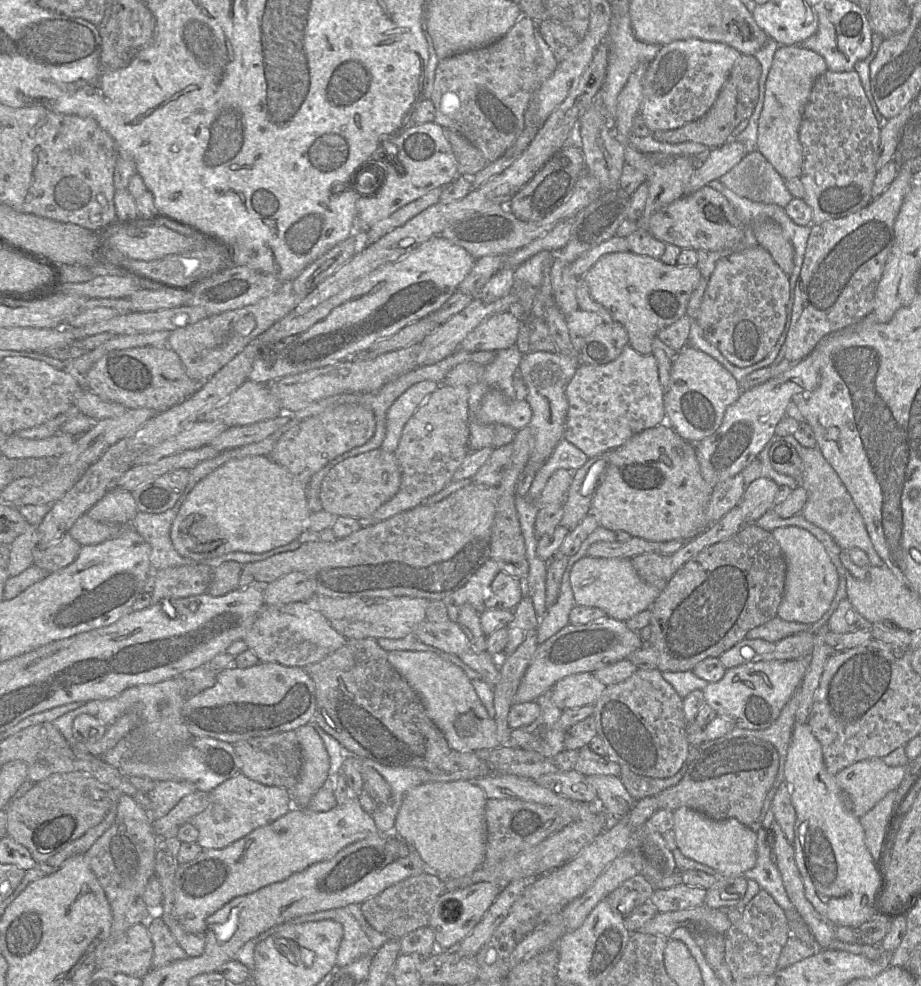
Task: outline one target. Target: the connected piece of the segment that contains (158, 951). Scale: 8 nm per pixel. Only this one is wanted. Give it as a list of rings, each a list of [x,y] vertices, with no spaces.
[[[153,914],[147,921],[147,927],[154,945],[152,968],[160,968],[187,957],[161,917]]]

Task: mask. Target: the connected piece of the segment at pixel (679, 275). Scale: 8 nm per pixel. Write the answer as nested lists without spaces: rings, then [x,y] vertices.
[[[626,251],[602,255],[580,278],[588,286],[592,298],[607,309],[614,322],[625,328],[633,349],[650,355],[658,332],[686,314],[701,272],[697,266],[667,265],[659,259]]]

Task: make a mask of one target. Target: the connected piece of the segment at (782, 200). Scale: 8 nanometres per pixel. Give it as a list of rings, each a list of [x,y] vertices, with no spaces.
[[[757,150],[748,153],[739,163],[718,180],[739,197],[754,202],[777,204],[784,208],[793,199],[792,194],[785,185],[785,180]]]

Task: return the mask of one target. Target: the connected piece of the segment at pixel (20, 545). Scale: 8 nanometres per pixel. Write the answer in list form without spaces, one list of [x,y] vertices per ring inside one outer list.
[[[38,526],[30,527],[10,545],[11,554],[7,565],[10,577],[22,573],[33,564],[34,551],[39,546]]]

